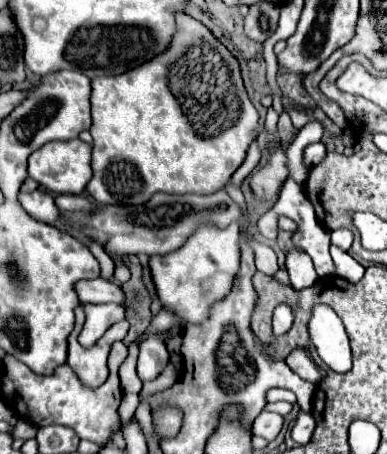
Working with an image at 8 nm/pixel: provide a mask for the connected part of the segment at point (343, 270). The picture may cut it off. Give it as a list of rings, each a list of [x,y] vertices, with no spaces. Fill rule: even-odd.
[[[331,245],[330,254],[336,266],[336,275],[338,277],[342,277],[348,282],[354,284],[358,283],[358,281],[362,279],[365,268],[347,252],[334,245]]]

